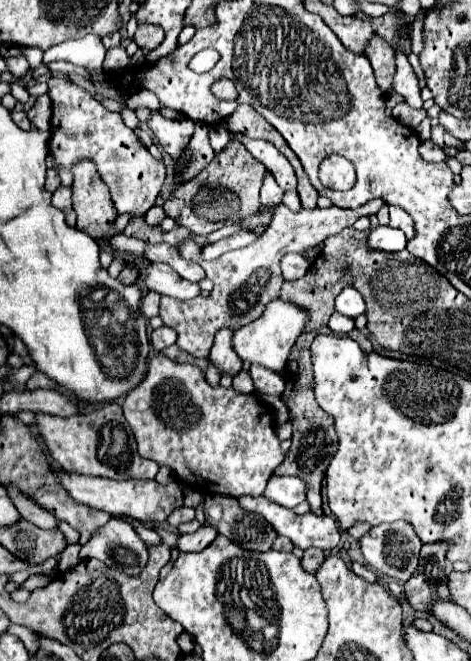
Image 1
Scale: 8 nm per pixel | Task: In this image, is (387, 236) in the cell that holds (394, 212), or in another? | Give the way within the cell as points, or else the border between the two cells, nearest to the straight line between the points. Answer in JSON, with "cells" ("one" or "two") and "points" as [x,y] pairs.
{"cells":"two","points":[[389,226],[397,228],[398,230],[403,230],[406,233],[406,238],[408,240]]}

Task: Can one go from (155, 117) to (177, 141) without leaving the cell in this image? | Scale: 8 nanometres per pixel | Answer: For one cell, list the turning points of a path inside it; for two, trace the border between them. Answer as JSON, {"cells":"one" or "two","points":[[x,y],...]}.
{"cells":"one","points":[[167,128]]}

